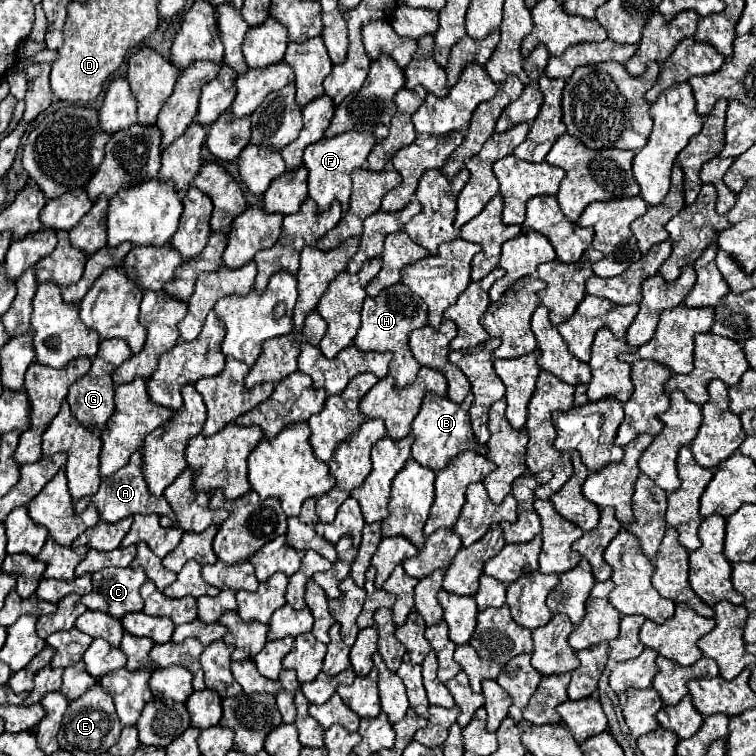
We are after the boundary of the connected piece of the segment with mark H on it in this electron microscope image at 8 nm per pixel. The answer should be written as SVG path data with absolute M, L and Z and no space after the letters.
M396 283L384 289L378 297L368 297L364 301L362 325L358 329L354 345L360 347L362 351L390 351L392 353L390 375L396 379L396 387L406 387L406 383L412 383L416 379L416 373L422 367L408 349L408 337L414 329L426 323L428 323L426 303L418 295L414 295L404 283Z

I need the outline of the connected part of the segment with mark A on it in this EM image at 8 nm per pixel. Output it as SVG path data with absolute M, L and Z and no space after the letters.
M136 451L130 461L126 463L126 467L118 469L114 475L110 475L110 479L102 479L102 485L98 489L96 495L92 497L82 497L74 503L76 511L84 511L86 507L94 505L100 513L100 519L108 521L108 523L116 523L128 515L136 515L136 513L156 513L156 515L166 515L170 519L174 519L174 511L168 505L166 497L154 497L150 495L148 487L146 487L146 479L142 479L142 451Z

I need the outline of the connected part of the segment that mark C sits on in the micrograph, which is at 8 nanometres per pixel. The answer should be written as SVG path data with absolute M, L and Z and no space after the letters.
M104 569L92 575L92 583L96 583L94 591L84 595L80 603L88 609L106 611L112 617L122 617L130 611L142 611L144 603L140 597L140 587L146 581L146 573L142 569Z

